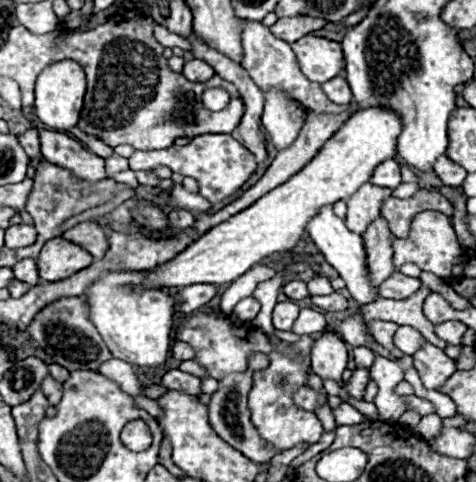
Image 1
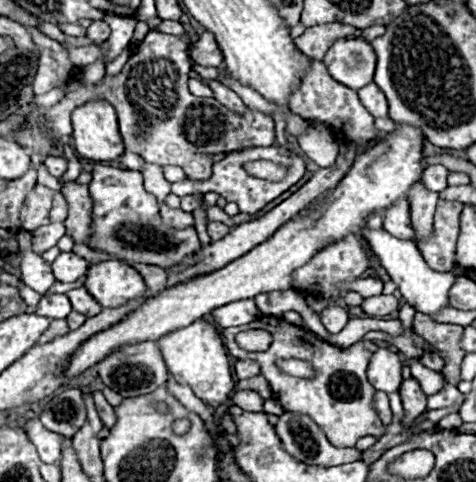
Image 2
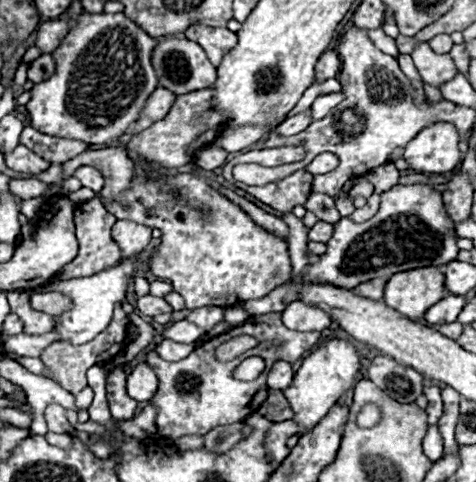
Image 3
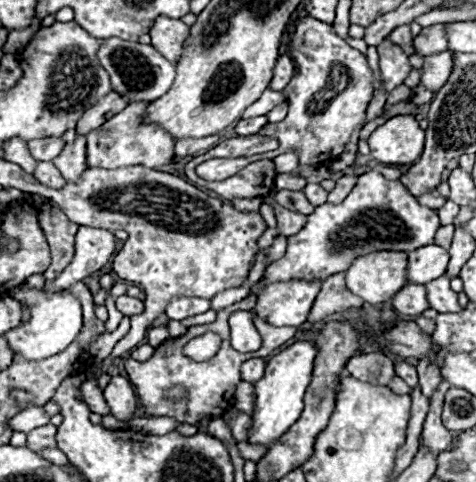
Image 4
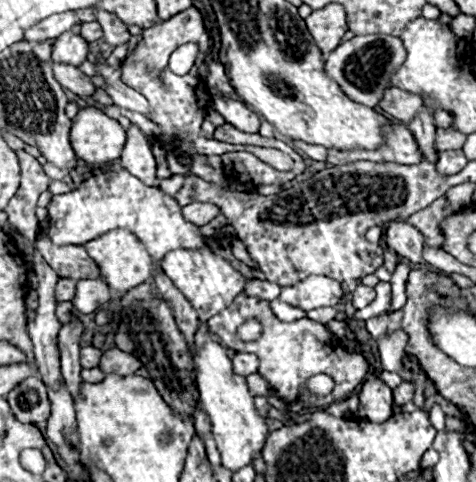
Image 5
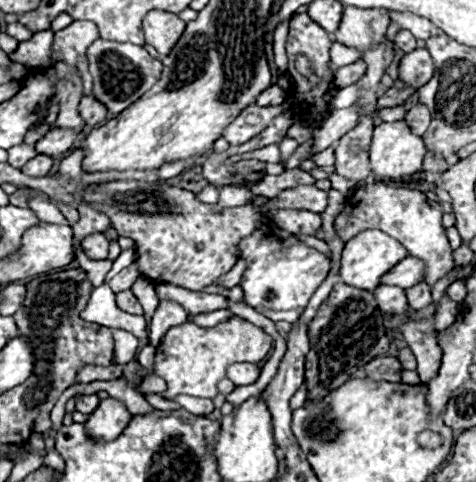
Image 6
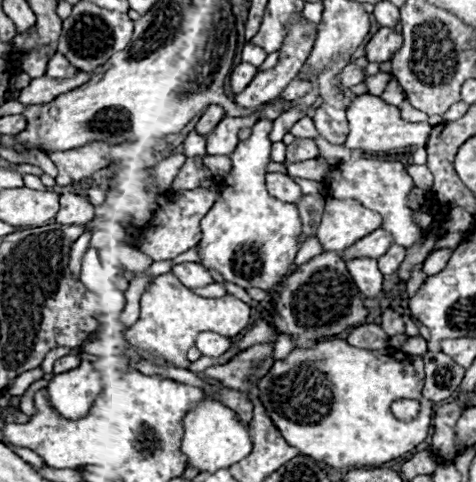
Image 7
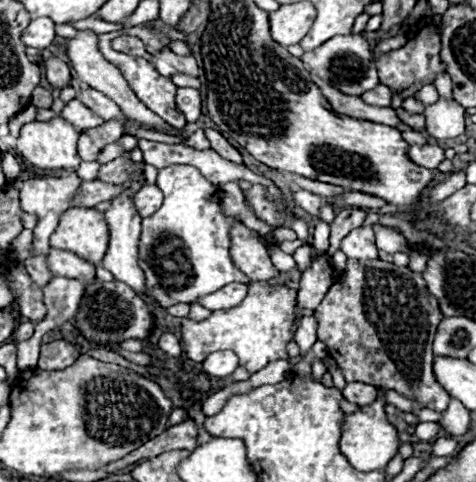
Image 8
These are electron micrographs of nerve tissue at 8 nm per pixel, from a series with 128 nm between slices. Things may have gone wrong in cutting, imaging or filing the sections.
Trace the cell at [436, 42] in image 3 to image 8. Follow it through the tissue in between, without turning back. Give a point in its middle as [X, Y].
[41, 34]

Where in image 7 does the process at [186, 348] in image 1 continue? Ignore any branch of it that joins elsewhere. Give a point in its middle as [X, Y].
[212, 345]

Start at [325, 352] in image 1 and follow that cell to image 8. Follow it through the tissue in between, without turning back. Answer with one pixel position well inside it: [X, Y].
[368, 440]

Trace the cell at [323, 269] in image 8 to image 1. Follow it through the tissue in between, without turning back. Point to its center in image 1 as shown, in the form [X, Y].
[332, 302]

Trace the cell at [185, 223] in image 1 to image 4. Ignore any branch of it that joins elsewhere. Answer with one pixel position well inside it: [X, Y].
[288, 223]

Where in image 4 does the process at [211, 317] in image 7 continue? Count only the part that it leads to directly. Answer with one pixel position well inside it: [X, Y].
[209, 387]

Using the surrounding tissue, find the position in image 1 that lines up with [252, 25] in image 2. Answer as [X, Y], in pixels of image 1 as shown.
[225, 10]

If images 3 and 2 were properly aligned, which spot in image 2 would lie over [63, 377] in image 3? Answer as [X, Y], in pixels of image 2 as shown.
[469, 375]

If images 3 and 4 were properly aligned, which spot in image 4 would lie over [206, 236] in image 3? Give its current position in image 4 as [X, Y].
[176, 234]

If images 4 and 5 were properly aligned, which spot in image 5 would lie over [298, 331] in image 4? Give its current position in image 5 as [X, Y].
[195, 324]

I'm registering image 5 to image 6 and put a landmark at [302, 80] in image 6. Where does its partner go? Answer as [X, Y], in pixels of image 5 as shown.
[191, 73]

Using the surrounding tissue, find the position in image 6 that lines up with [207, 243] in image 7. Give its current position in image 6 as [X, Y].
[231, 273]

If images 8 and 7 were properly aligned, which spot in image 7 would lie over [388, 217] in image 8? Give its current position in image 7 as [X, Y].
[42, 186]

